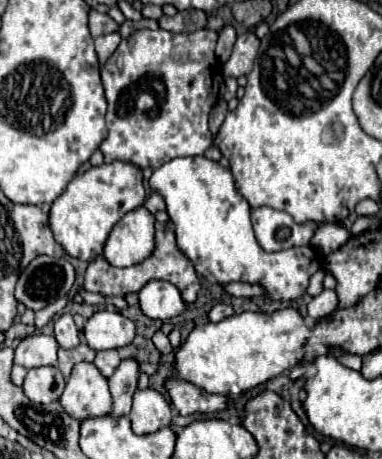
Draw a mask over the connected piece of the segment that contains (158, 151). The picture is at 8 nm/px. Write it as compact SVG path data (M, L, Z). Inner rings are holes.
M140 29L136 33L132 33L128 39L122 39L122 43L118 45L118 49L110 55L110 59L102 65L102 83L104 83L104 91L106 91L106 99L108 99L108 113L106 113L106 125L108 125L108 137L106 141L102 141L100 151L104 153L104 163L112 163L112 161L128 161L140 169L144 167L160 167L166 161L174 159L174 157L188 157L188 155L204 155L204 151L212 145L212 133L208 131L208 113L212 109L212 105L216 103L216 73L218 73L218 59L214 55L214 47L216 47L216 31L212 29L200 29L194 33L170 33L164 29Z

